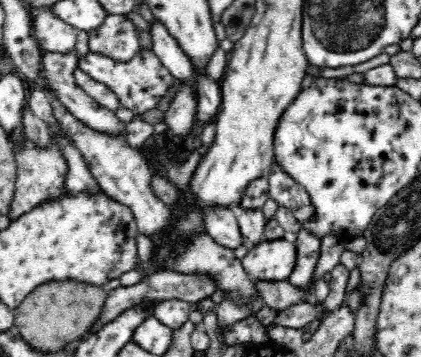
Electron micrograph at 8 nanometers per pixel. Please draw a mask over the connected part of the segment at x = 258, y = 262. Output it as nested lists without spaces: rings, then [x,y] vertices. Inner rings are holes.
[[[291,238],[266,242],[250,249],[240,259],[247,275],[256,282],[285,281],[293,271],[295,243]]]

